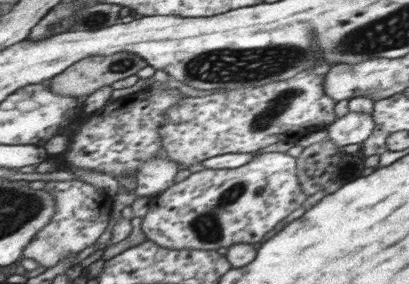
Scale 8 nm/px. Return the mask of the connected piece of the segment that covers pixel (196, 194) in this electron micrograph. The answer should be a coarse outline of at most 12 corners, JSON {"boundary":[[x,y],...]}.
{"boundary":[[267,152],[195,168],[149,199],[167,249],[259,243],[307,199],[297,161]]}

